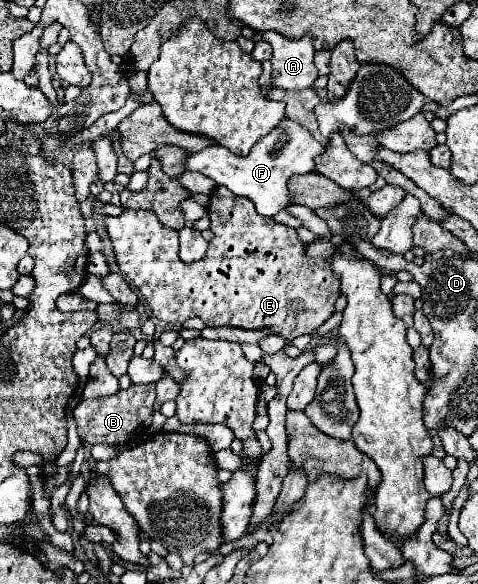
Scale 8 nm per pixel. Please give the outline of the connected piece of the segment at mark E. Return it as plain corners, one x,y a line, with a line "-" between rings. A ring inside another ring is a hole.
216,187
210,195
208,215
212,221
214,239
208,243
206,257
196,263
182,263
178,259
176,231
162,227
156,215
150,211
124,211
120,217
104,217
108,235
116,249
116,261
120,271
136,285
136,289
148,301
152,315
164,323
182,323
190,317
200,317
206,325
230,325
240,329
270,329
284,339
314,333
334,313
334,303
340,295
340,279
330,267
328,259
306,257
306,245
298,239
298,231
276,223
274,219
262,219
256,215
250,201
236,197
226,187

